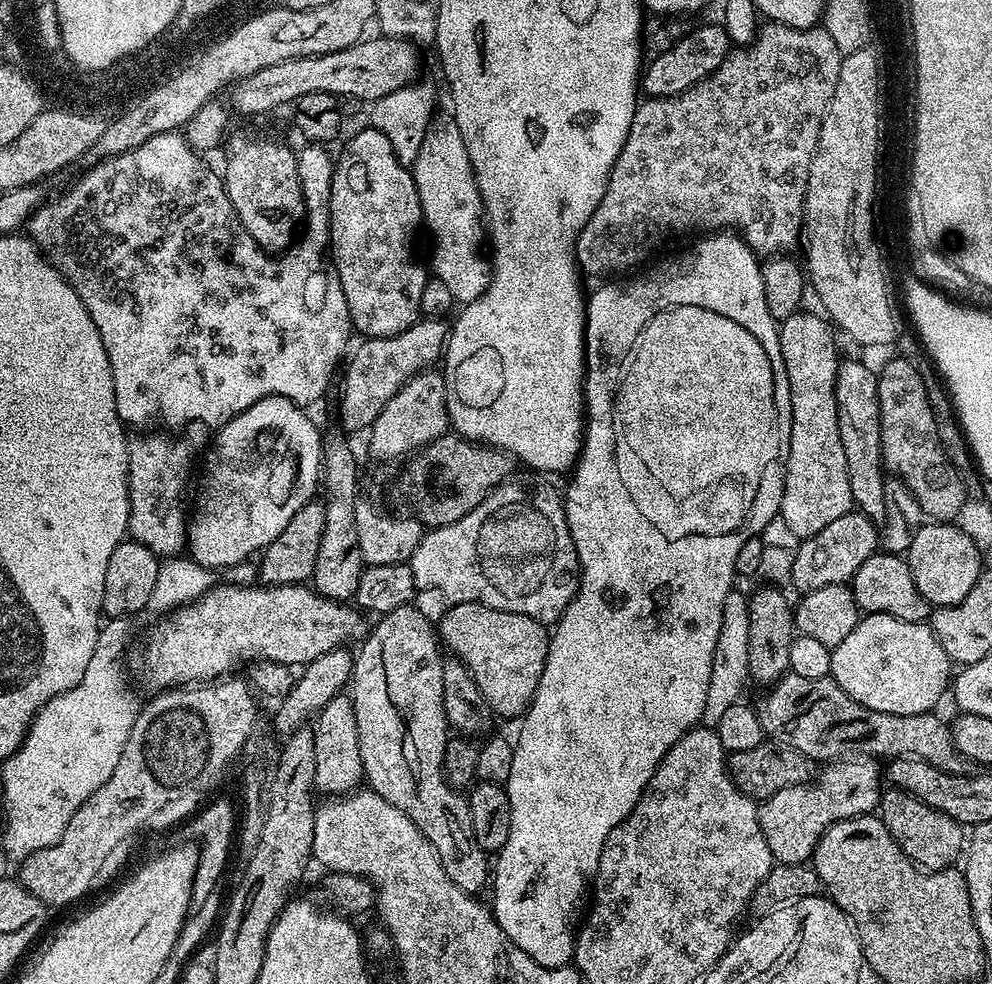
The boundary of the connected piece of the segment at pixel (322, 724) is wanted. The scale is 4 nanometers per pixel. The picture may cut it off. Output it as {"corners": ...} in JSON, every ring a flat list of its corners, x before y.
{"corners":[[341,694,330,698,322,711,315,713,316,724,311,725,314,734,314,782,317,793,325,792,328,798,339,798,351,793,356,783,364,780,362,754,358,746,358,726,352,705,352,697]]}

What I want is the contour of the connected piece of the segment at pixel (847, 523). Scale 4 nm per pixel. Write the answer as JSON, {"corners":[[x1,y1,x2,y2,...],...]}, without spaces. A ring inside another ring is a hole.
{"corners":[[853,510,842,514,842,518,830,522,830,526,823,530,818,530,818,534,801,539,799,544,800,549,796,548,794,552,790,584,797,588,797,593,803,594,822,590,822,586,848,584,858,566,862,566,866,558,876,555,878,528,869,516]]}

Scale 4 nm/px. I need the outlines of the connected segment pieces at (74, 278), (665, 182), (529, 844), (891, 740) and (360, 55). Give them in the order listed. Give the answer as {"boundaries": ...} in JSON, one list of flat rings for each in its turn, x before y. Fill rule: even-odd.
{"boundaries":[[[179,131,167,132,166,134,158,134,154,138,150,138,150,142,142,142,142,146,138,146,134,150,129,152,123,152,117,156,110,156,106,160,93,163,92,169,89,170,85,176,80,176,76,180,76,185,73,186,69,192,64,192,56,201,45,202,40,205,40,209,30,217,26,225,27,235,30,237,33,244,40,249,41,252,46,254,46,259,52,263,57,270,62,274,62,278,70,285,73,290,78,294,78,298,82,298,82,306,86,306,86,310,90,314,90,318,94,318,94,326,98,326,98,334,102,338,102,346,106,346,106,358,110,358,110,370,112,371,112,377,114,378,114,398,116,399,116,413,119,414,121,420,125,425,131,426,132,424,136,428,144,428,147,424,152,424,156,419,160,419,162,423,168,428,176,428,175,430,183,429,190,424,203,424,209,429,218,430,226,422,230,422,238,414,242,414,242,410,246,410,250,406,254,406,254,402,258,402,266,398,267,396,281,396,287,400,294,401,297,406,309,406,315,400,320,400,324,396,324,391,328,388,328,383,332,380,332,375,337,372,341,367,342,361,349,355,350,344,348,348,348,339,354,336,354,329,352,327,352,319,348,313,348,303,344,297,344,291,340,285,340,279,336,273,336,267,332,265,330,259,330,214,332,213,328,208,330,202,330,190,332,189,332,173,334,171,333,157,328,157,329,149,324,146,304,146,308,148,299,149,296,152,296,161,300,167,300,185,304,188,304,211,306,213,306,219,302,224,302,235,296,243,293,243,291,247,287,249,283,254,272,254,265,252,259,244,254,242,254,238,249,234,247,230,242,226,242,222,236,216,234,206,230,202,228,192,224,188,224,181,221,173,216,172,207,164,205,157,201,153,194,151,190,147,188,141,184,139,183,135]],[[773,22,765,23,756,33,755,40,747,46,729,51,727,58,702,82,690,86,682,94,658,96,637,103,634,122,630,122,630,134,626,134,626,146,614,162,614,170,608,179,606,194,598,202,598,210,586,222,586,226,576,239,576,262,585,273,600,278,612,278,624,274,627,268,640,264,656,248,656,240,664,240,671,232,684,232,687,228,704,228,700,230,735,230,744,237,752,251,760,258,771,258,777,254,788,254,796,243,801,243,804,227,804,199,808,193,810,166,820,141,820,131,830,98,834,98,834,86,838,86,840,61,842,55,835,46,833,38,823,26,808,29,791,28,788,25]],[[588,446,581,447,580,459,578,467,575,469,572,481,568,484,568,489,565,487,562,492,562,499,564,501,564,513,566,514,566,522,570,530,570,538,576,547,576,561,580,563,580,584,576,588,576,597,570,602,570,606,566,606,566,610,560,619,556,621,554,627,550,632,550,639,548,641,548,653,546,654,546,666,542,670,542,678,538,682,538,690,532,699,532,705,529,706,528,711,524,713,522,719,519,721,520,733,514,736,514,762,510,765,510,778,506,781,508,789,508,797,510,798,510,838,506,838,506,846,494,860,494,875,490,880,490,892,492,888,492,904,490,903,491,911,494,913,497,924,500,925,504,935,508,937,509,941,515,947,522,949,526,954,530,954,530,958,534,958,534,962,538,962,547,968,563,968,571,965,574,960,574,953,576,951,576,931,578,928,578,921,582,916,582,908,580,912,579,900,585,896,590,888,590,881,595,877,598,870,598,862,602,854,602,846,606,842,606,838,610,834,610,830,614,830,623,822,630,814,630,810,634,810,634,806,638,802,640,795,646,790,646,786,650,782,650,778,654,774,654,770,658,770,658,766,662,762,662,758,670,750,670,746,674,746,674,742,678,742,678,738,682,738,682,734,689,732,691,728,697,727,703,718,703,708,706,706,707,692,710,690,710,676,711,663,714,662,715,648,718,646,719,628,722,626,723,616,723,602,726,601,728,592,733,591,734,584,732,580,737,579,736,563,738,562,738,550,742,550,742,542,746,542,752,536,760,536,764,531,771,526,772,523,777,523,780,515,780,507,782,506,782,494,784,493,784,472,778,470,769,470,762,474,762,482,758,482,758,494,754,494,754,506,750,506,748,517,744,520,744,525,740,527,739,532,731,532,730,534,718,534,717,536,683,536,682,538,674,538,671,540,668,536,662,535,657,528,651,527,646,518,642,518,642,514,632,504,630,494,622,486,620,476,616,472,616,458,615,455,608,454,608,457,600,456,596,460,596,465,592,468,592,452]],[[791,671,765,692,768,693,754,704,765,737,798,750,809,761,831,762,849,754,867,754,872,758,888,756,925,760,930,766,955,776,973,775,972,761,962,755,958,746,954,746,949,725,946,720,944,724,943,718,936,716,935,711,901,716,882,714,854,702,854,698,850,698,850,694,828,676,802,678]],[[376,34,373,40,368,39,362,38,357,44,352,44,349,48,343,48,337,52,327,52,321,56,303,56,297,60,278,62,274,66,266,66,263,70,255,71,250,76,241,77,229,89,229,103,260,104,261,110,268,112,284,104,291,105,298,98,315,92,329,92,330,95,337,98,349,96,352,100,371,102,386,98,386,94,394,94,394,90,413,83,419,77,416,76,420,72,420,56,416,53,419,51,417,45,413,44,411,40,399,40,383,34]]]}

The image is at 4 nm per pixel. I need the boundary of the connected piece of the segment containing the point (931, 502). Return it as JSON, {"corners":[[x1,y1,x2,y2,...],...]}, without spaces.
{"corners":[[895,359,884,369,879,369,876,378,885,469,912,491,929,521,955,521,966,499,964,484,960,481,958,469,948,463,948,456,938,438,938,426,928,397,929,385,924,384,923,374,912,365,911,359]]}

